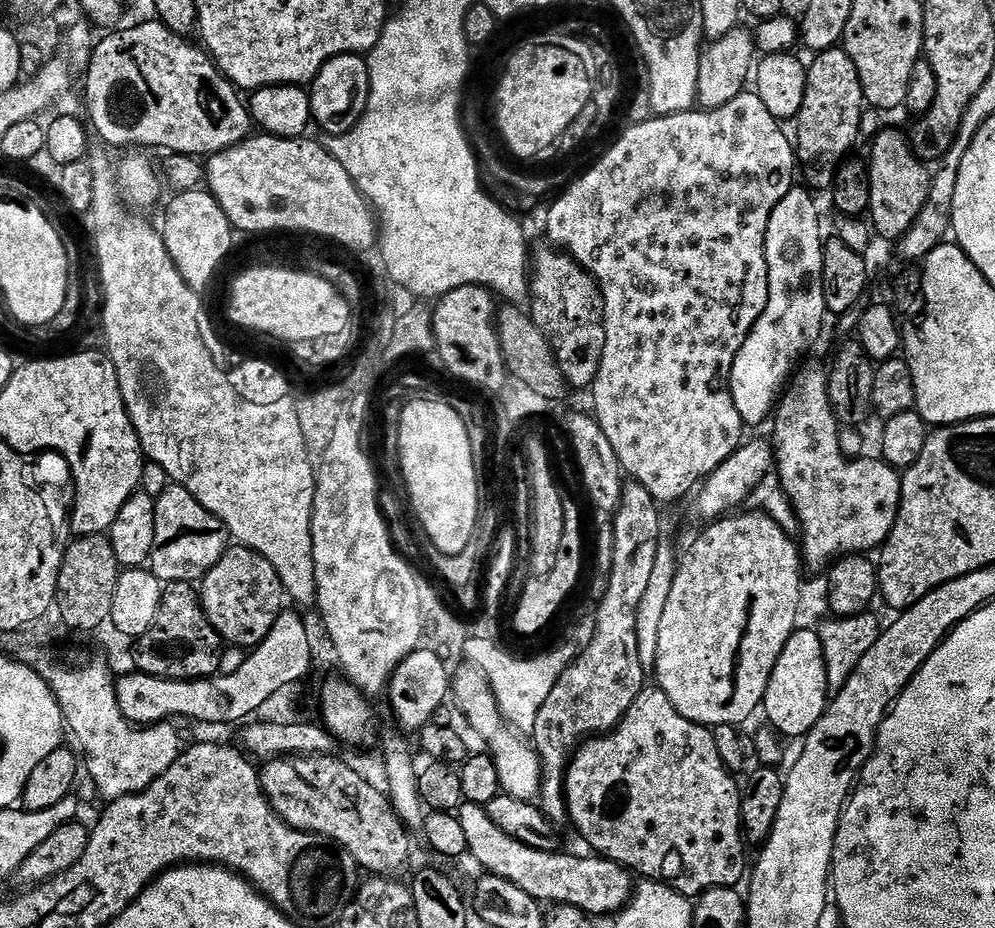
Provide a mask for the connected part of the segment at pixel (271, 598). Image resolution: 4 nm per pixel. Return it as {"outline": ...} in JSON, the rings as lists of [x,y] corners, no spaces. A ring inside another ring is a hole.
{"outline":[[[229,547],[214,567],[199,581],[200,606],[214,630],[229,645],[252,650],[263,642],[280,613],[285,611],[286,593],[278,570],[252,548]]]}

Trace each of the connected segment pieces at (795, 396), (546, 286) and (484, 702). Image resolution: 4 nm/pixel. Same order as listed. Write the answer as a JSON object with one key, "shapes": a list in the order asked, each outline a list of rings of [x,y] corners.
{"shapes":[[[[808,364],[804,369],[802,368],[803,367],[791,377],[790,383],[783,389],[782,395],[775,405],[774,421],[776,420],[776,425],[772,428],[770,443],[774,449],[775,471],[778,473],[782,486],[786,490],[789,500],[792,502],[792,510],[795,512],[797,520],[800,521],[802,537],[804,536],[804,544],[802,540],[804,560],[810,567],[824,570],[833,562],[839,560],[841,556],[871,553],[871,548],[879,549],[888,540],[888,535],[891,534],[893,526],[896,525],[896,515],[900,509],[900,482],[902,476],[891,464],[885,464],[883,459],[880,458],[876,458],[876,460],[860,460],[864,458],[852,458],[856,460],[847,460],[847,458],[844,457],[845,445],[840,438],[841,425],[836,419],[836,415],[832,409],[832,403],[828,397],[828,373],[823,367],[820,369],[816,364]]],[[[543,246],[530,256],[530,315],[550,342],[565,381],[591,389],[605,349],[604,299],[596,279],[567,252]]],[[[468,662],[453,673],[450,692],[461,712],[466,716],[469,726],[488,746],[487,751],[498,769],[501,791],[515,800],[531,803],[540,794],[543,780],[543,764],[533,743],[504,717],[490,681],[476,665]]]]}

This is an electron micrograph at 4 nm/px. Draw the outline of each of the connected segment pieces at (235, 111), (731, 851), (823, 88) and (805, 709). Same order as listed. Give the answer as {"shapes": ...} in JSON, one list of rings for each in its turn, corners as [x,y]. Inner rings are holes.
{"shapes":[[[[153,22],[153,23],[147,23],[142,24],[138,26],[134,26],[133,29],[124,29],[120,28],[119,30],[116,30],[116,33],[113,34],[113,36],[108,36],[99,41],[97,43],[96,47],[92,50],[92,61],[88,63],[87,69],[86,69],[86,77],[88,76],[88,116],[87,119],[90,121],[92,119],[91,127],[94,129],[96,127],[96,132],[98,135],[101,136],[102,139],[105,140],[108,144],[117,144],[118,147],[124,148],[123,150],[153,150],[152,148],[169,148],[167,151],[172,154],[179,154],[182,156],[194,156],[197,158],[207,158],[212,155],[214,155],[215,152],[221,152],[222,150],[226,150],[230,146],[234,146],[235,144],[241,144],[243,140],[247,140],[249,136],[253,135],[254,132],[254,121],[252,119],[252,113],[250,111],[249,105],[247,103],[244,104],[242,101],[240,101],[241,93],[238,91],[235,84],[232,83],[231,80],[228,79],[227,76],[224,75],[223,72],[220,71],[219,68],[216,66],[215,60],[212,59],[211,56],[208,55],[207,51],[203,47],[197,46],[195,48],[194,45],[192,45],[193,41],[191,39],[179,36],[176,32],[171,32],[168,27],[165,26],[165,24],[159,23],[159,22]]],[[[646,686],[638,694],[638,698],[634,698],[634,706],[630,706],[630,710],[626,710],[626,714],[620,719],[620,724],[618,727],[613,728],[611,732],[607,734],[597,735],[595,738],[589,738],[584,741],[576,750],[576,755],[572,757],[568,765],[568,774],[564,778],[564,795],[566,797],[566,803],[568,805],[568,814],[571,823],[576,823],[576,828],[578,831],[584,835],[584,840],[589,844],[591,851],[593,853],[599,854],[601,857],[608,857],[610,860],[614,860],[625,868],[631,870],[633,873],[638,874],[644,878],[651,878],[654,880],[659,880],[663,883],[668,884],[672,888],[675,888],[677,892],[689,898],[699,898],[704,895],[705,892],[710,891],[712,888],[731,888],[733,886],[739,885],[739,880],[743,881],[746,876],[746,868],[744,872],[744,848],[746,849],[746,837],[742,831],[742,821],[740,818],[740,797],[742,795],[741,785],[736,785],[737,777],[733,773],[729,772],[725,768],[722,762],[722,754],[718,754],[718,746],[716,745],[716,733],[711,727],[696,724],[690,718],[686,718],[679,712],[677,708],[673,706],[670,702],[670,698],[666,693],[660,689],[659,686]]],[[[834,47],[830,51],[817,53],[813,62],[807,67],[806,97],[803,99],[802,110],[794,121],[796,136],[794,132],[794,147],[796,149],[796,163],[799,175],[804,176],[803,183],[809,189],[816,188],[831,189],[836,181],[836,172],[845,160],[849,159],[852,147],[856,144],[856,139],[860,136],[860,122],[862,112],[866,109],[864,91],[861,88],[861,80],[858,78],[857,67],[854,66],[853,59],[844,52],[841,47]]],[[[795,629],[792,637],[783,641],[775,662],[766,686],[762,712],[768,715],[767,723],[781,737],[803,738],[821,720],[830,703],[827,666],[817,629]]]]}

